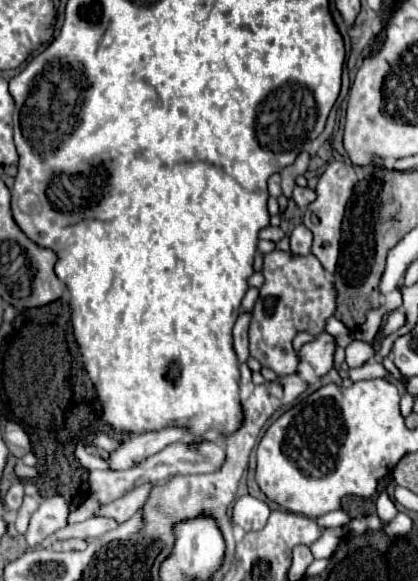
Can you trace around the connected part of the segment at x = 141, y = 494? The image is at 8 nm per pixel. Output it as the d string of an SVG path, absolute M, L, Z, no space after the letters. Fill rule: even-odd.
M138 486L136 490L128 492L124 498L118 498L116 502L108 504L106 508L98 508L94 512L94 516L106 516L106 518L112 518L116 520L116 524L124 524L126 520L130 520L140 508L142 504L146 502L148 498L148 492L150 492L152 486Z

